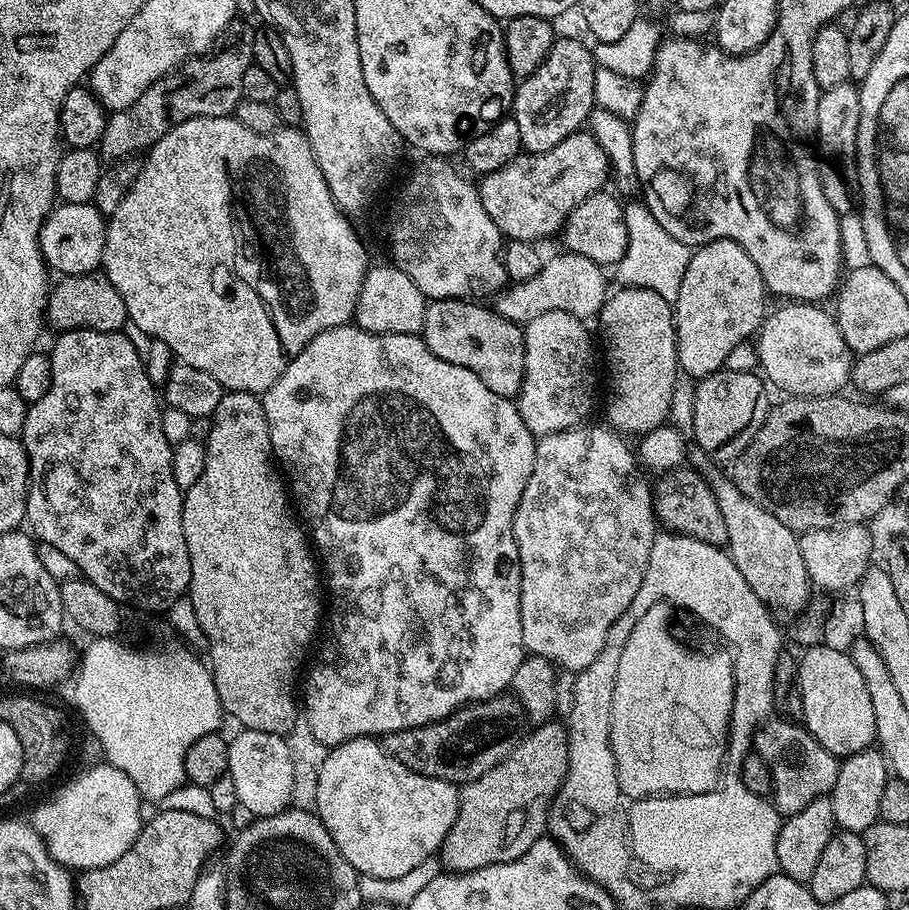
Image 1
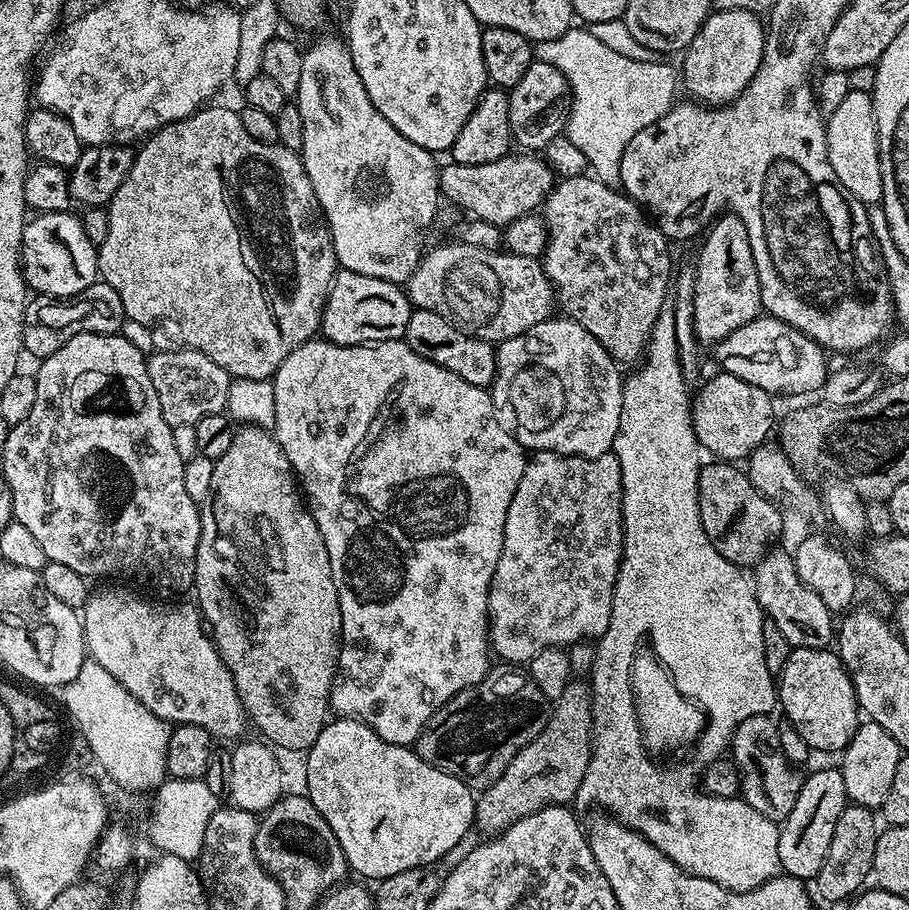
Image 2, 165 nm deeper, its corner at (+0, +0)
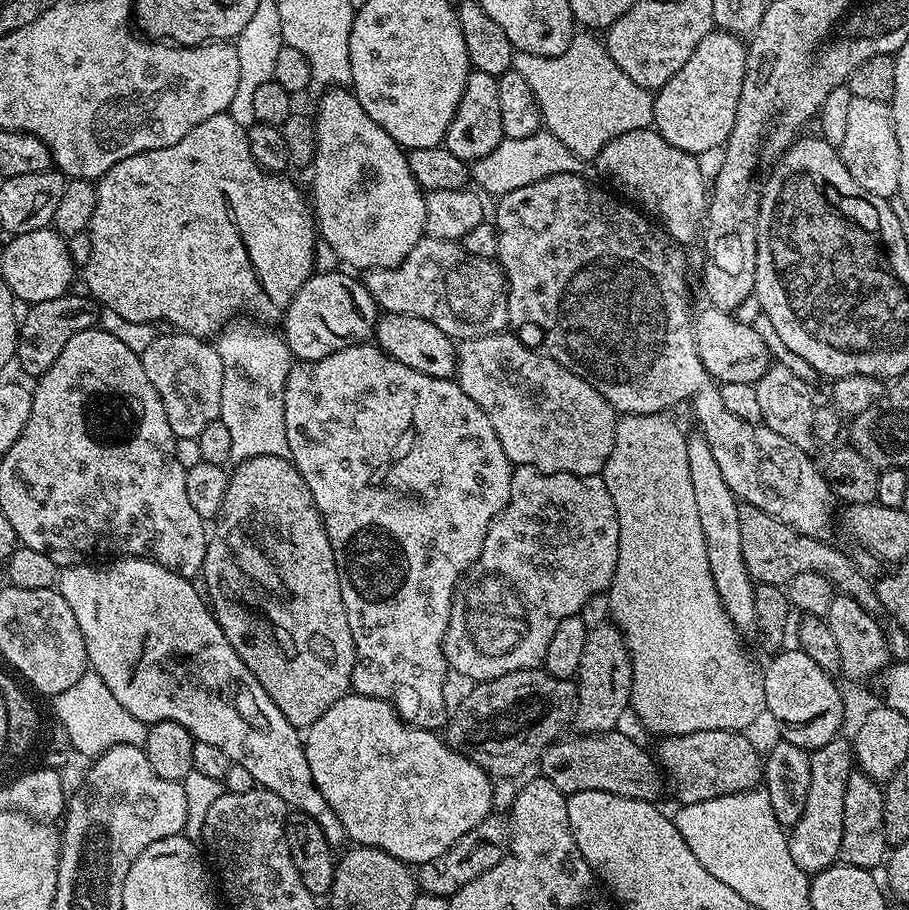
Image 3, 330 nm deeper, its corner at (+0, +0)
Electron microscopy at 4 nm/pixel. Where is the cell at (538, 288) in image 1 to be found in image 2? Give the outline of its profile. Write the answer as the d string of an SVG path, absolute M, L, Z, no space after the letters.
M459 242L444 244L433 252L425 251L406 283L406 291L413 309L433 308L438 314L442 314L442 318L446 318L446 322L450 322L467 336L489 342L514 338L530 330L530 326L538 326L538 322L549 319L554 312L554 289L550 278L544 273L543 263L537 257L516 256L507 250L491 252Z

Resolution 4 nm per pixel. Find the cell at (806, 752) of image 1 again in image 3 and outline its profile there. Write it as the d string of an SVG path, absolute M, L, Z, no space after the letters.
M727 728L704 729L685 736L666 736L659 741L654 755L681 805L736 796L761 783L764 760L743 734L743 731Z

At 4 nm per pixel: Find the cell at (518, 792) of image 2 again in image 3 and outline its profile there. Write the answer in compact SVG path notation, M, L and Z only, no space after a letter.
M611 622L590 628L586 634L586 647L574 677L576 685L576 715L574 724L581 733L611 732L627 713L632 699L632 659L624 641L624 634Z

